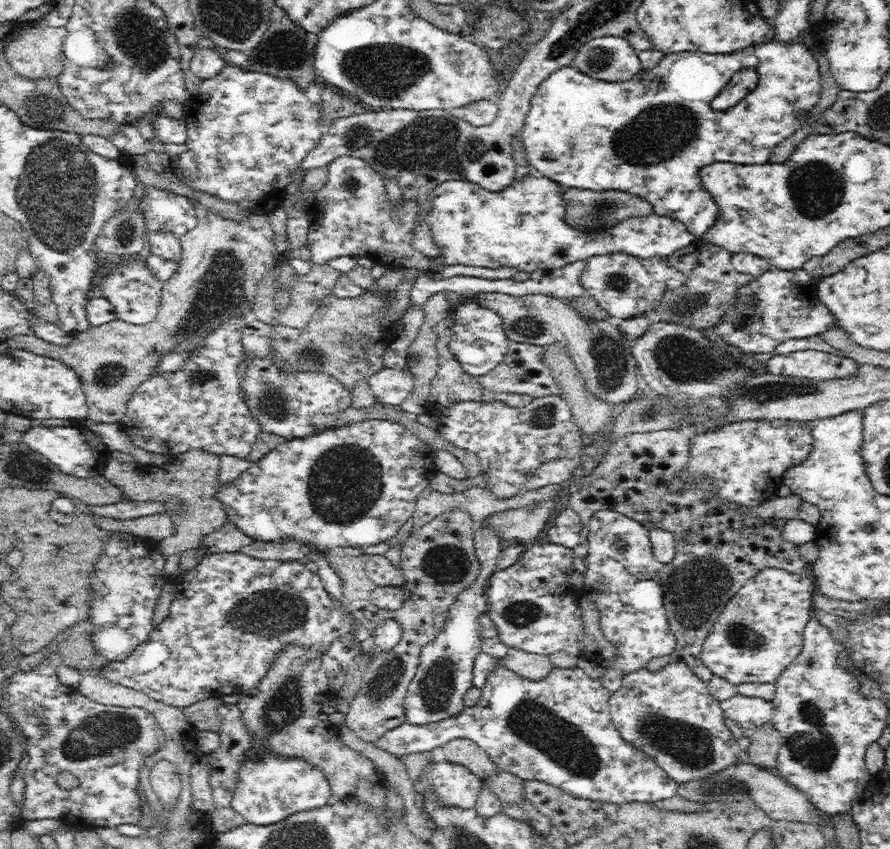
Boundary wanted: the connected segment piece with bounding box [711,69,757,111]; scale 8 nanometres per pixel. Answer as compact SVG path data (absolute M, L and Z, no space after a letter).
M742 70L722 87L722 90L711 100L711 108L714 110L724 110L732 108L734 104L755 87L757 74L753 70Z

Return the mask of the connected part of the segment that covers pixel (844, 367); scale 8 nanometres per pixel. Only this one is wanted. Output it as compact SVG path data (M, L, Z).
M818 350L775 354L767 364L770 374L814 380L852 376L858 370L857 362L853 359L838 354L818 352Z

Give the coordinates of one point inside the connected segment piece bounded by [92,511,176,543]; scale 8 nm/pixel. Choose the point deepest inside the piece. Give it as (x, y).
(158, 526)

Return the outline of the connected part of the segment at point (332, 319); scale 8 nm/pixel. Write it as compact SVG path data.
M406 268L389 269L377 280L378 285L380 285L380 294L376 294L376 296L367 291L358 298L340 299L336 298L334 294L328 294L321 301L312 321L302 329L284 327L283 325L274 326L271 344L276 348L276 359L286 360L288 364L292 364L296 368L310 368L313 372L324 372L338 378L347 388L354 388L354 384L360 378L370 377L380 368L384 368L381 365L380 357L384 354L384 350L390 346L394 336L394 330L382 326L382 316L384 316L384 310L386 310L384 306L386 306L388 299L394 297L393 292L397 286L405 282L406 276L408 276L408 269Z

